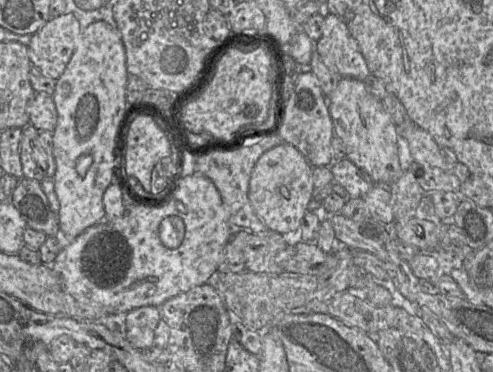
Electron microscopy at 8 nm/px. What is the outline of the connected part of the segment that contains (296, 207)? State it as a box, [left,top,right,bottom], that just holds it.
[249,143,313,234]

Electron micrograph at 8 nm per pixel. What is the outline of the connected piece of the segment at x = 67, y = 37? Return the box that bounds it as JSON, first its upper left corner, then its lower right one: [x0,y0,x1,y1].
[28,13,81,79]

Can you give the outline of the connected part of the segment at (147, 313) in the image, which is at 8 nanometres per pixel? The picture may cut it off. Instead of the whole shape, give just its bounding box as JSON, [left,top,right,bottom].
[125,306,161,350]

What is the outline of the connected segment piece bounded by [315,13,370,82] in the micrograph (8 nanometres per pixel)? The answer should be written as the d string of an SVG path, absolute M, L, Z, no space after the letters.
M325 15L322 35L315 42L315 52L338 78L365 82L370 79L370 71L357 41L337 15Z

